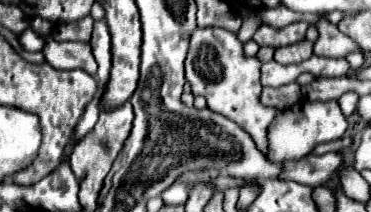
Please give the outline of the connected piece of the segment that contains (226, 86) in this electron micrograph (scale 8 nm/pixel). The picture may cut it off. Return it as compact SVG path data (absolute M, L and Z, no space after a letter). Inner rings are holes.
M196 28L190 38L190 50L186 58L186 80L190 82L194 94L206 98L206 104L212 112L234 120L266 154L266 126L280 110L260 104L260 60L248 58L244 54L242 42L234 32L222 28Z

